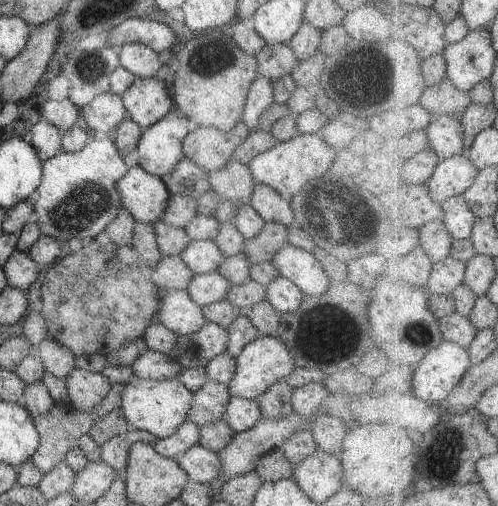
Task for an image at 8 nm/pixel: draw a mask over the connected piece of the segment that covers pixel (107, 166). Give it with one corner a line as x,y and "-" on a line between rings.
125,117
113,130
115,130
113,142
106,135
96,136
91,138
79,151
73,153
60,151
47,161
42,162
40,182
31,197
32,211
37,214
36,224
40,233
56,239
60,246
72,237
81,239
83,246
88,244
123,211
116,190
117,180
128,170
123,164
122,157
135,149
143,129
128,117

